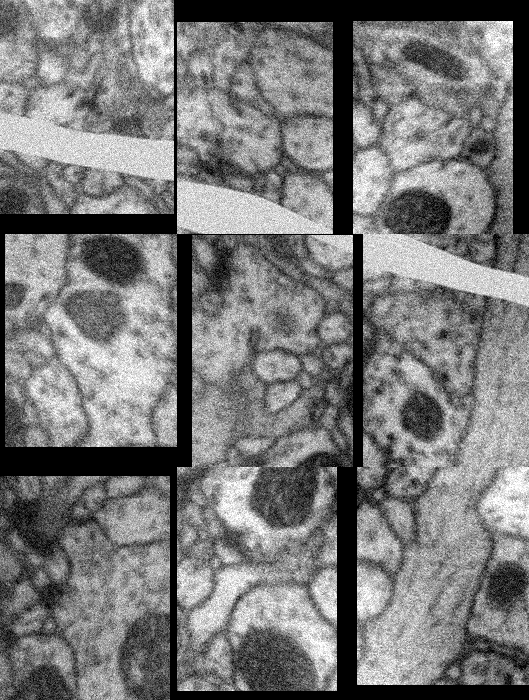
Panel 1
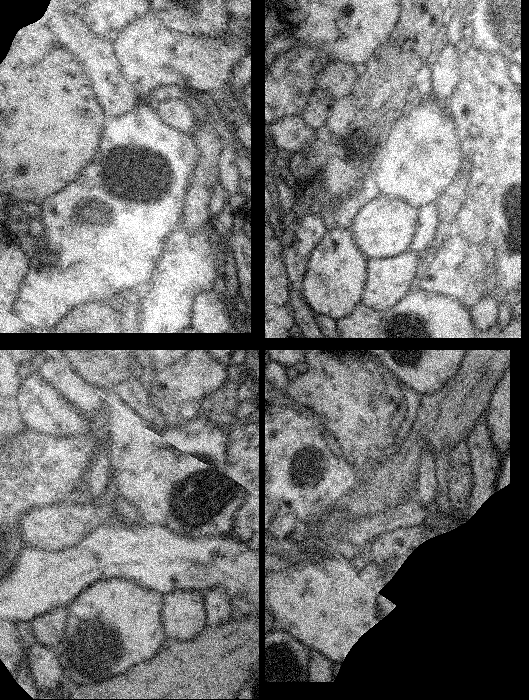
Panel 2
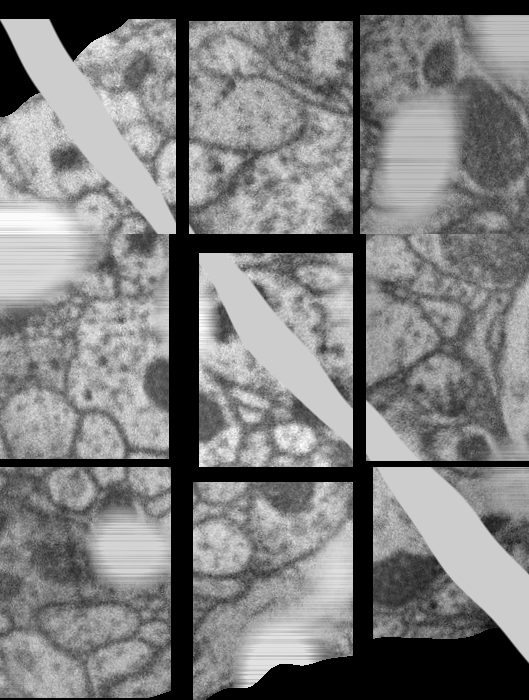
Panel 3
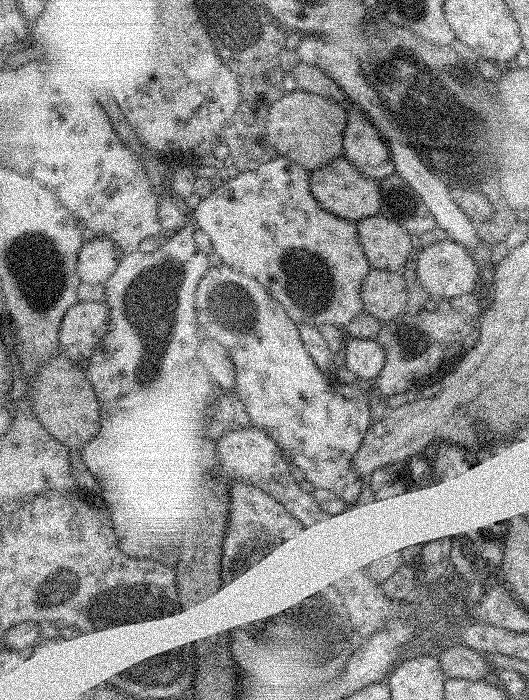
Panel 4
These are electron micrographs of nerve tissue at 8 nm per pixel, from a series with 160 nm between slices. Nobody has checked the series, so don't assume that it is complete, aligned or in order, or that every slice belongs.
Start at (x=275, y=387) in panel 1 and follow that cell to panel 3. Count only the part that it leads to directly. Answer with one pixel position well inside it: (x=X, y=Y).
(x=387, y=259)

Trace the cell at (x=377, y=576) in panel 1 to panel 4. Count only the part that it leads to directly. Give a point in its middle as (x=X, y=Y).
(x=418, y=687)

